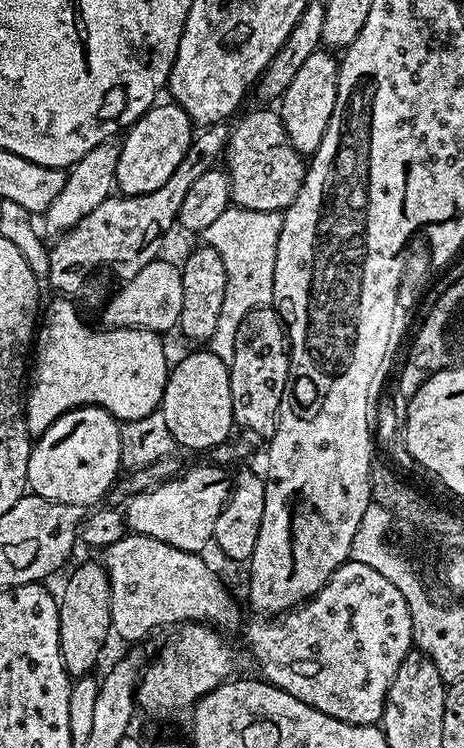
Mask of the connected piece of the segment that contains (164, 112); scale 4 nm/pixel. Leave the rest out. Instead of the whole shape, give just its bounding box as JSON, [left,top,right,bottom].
[116,102,194,196]

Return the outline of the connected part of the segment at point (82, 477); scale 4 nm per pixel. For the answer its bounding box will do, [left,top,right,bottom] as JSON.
[28,407,121,505]

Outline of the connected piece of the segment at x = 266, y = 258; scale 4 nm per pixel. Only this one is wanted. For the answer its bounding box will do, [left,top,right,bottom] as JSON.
[207,206,283,362]

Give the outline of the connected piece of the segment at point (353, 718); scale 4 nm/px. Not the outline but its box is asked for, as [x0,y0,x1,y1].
[248,559,414,725]

